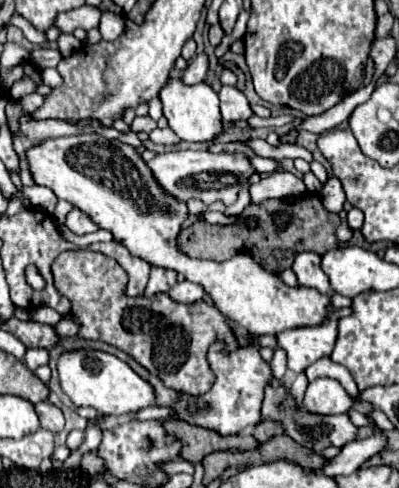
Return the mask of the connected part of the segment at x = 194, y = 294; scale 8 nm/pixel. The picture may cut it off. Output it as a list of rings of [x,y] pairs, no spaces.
[[[178,282],[172,290],[170,290],[170,298],[174,298],[176,302],[182,302],[182,304],[192,304],[192,302],[198,302],[204,298],[204,288],[200,284],[194,284],[194,282]]]

